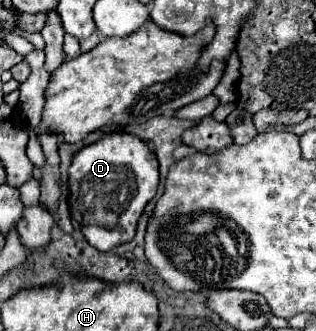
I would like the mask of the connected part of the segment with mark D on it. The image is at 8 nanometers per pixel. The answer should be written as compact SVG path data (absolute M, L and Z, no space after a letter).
M102 133L98 141L80 149L68 169L70 213L76 229L80 229L90 245L108 251L116 245L132 241L146 203L158 189L156 153L132 133Z

